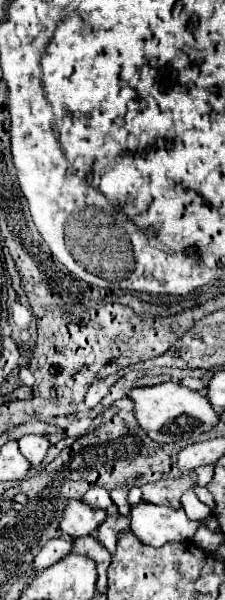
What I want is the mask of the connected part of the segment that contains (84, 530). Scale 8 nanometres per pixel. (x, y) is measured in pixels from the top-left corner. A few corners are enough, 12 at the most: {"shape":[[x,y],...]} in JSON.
{"shape":[[70,500],[62,532],[92,536],[106,520],[106,510],[92,510]]}

